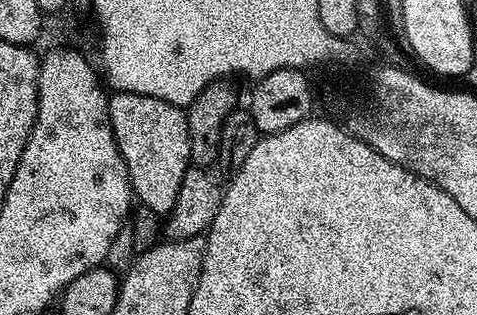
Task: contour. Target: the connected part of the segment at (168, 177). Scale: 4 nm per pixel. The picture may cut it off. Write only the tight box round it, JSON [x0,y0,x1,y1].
[107,91,191,217]

